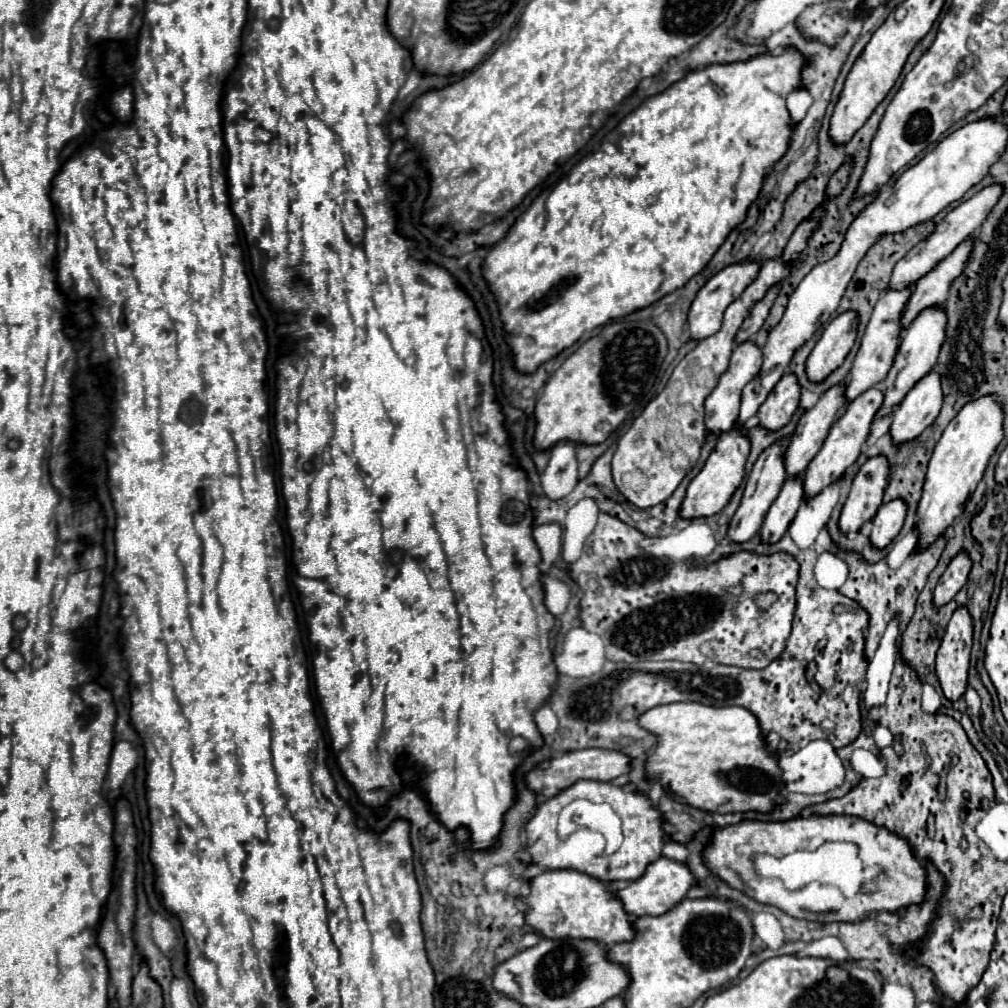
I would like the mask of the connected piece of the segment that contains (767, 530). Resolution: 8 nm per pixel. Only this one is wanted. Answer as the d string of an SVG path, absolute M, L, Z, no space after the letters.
M801 475L789 477L781 487L779 497L775 499L771 509L767 511L765 523L759 531L759 535L765 543L775 543L777 539L781 539L781 535L789 529L789 523L793 521L803 499L805 499L803 477Z

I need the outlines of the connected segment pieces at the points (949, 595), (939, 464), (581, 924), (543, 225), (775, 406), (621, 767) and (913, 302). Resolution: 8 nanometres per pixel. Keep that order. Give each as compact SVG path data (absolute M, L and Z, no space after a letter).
M959 551L953 561L949 563L947 571L941 575L937 587L935 587L935 595L933 595L933 605L941 607L945 603L949 603L957 591L967 583L967 575L971 571L971 557L967 551Z
M983 395L975 401L963 405L963 409L951 419L947 429L943 431L939 443L929 461L927 479L923 485L923 497L919 503L919 547L927 547L937 539L937 535L945 533L945 529L963 513L965 501L975 491L977 483L981 481L989 459L993 457L995 449L1003 441L1003 405L997 401L995 395Z
M557 869L545 871L531 881L531 893L523 899L531 905L531 911L525 913L525 923L543 933L547 939L563 939L563 937L589 937L597 939L605 945L623 943L635 937L635 927L629 919L629 913L623 909L617 891L609 887L607 881L585 875L573 869Z
M787 47L781 55L755 55L747 61L735 61L735 63L713 63L703 69L689 71L681 81L667 87L663 93L657 93L649 99L645 99L633 113L629 113L621 123L619 129L611 131L605 137L605 143L601 143L597 153L587 155L581 163L577 163L571 173L562 178L549 193L541 193L531 207L515 221L511 231L503 241L499 241L485 257L483 263L483 275L491 287L491 291L497 297L501 319L505 323L507 343L515 357L515 367L523 373L535 371L541 363L553 359L563 349L575 345L579 337L585 331L591 331L609 319L625 317L633 313L635 309L649 307L657 299L665 297L667 293L673 293L681 285L685 285L693 275L701 273L705 265L711 261L715 251L725 243L727 235L747 217L749 205L757 199L765 175L769 169L785 155L791 143L793 135L793 121L789 115L789 109L785 105L785 99L791 91L799 89L803 85L801 71L807 63L807 57L797 51L795 47Z
M789 371L781 377L781 381L769 393L767 401L761 405L759 411L761 425L773 431L787 425L791 415L799 407L799 397L801 397L801 385L797 381L797 375Z
M581 749L571 751L563 755L555 755L551 761L545 761L541 767L537 767L533 773L527 775L527 785L537 793L539 801L549 801L557 793L571 787L575 781L581 779L597 779L597 781L611 781L615 777L627 775L631 771L631 757L625 755L619 749Z
M965 239L963 243L959 243L951 255L947 255L945 259L941 259L933 271L929 271L925 277L921 277L915 283L913 295L909 299L909 307L905 309L905 319L901 319L901 323L905 323L905 327L917 317L919 311L923 311L925 307L939 307L947 301L951 283L963 273L969 257L973 251L973 239Z

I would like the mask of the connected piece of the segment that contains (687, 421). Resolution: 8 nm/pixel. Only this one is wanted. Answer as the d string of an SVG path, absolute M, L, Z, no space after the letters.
M765 261L757 279L735 299L723 317L723 325L717 333L701 339L693 351L689 351L681 363L675 367L665 389L647 403L643 413L633 421L631 429L619 439L617 451L613 455L613 481L617 489L637 507L649 509L667 501L685 475L699 461L701 447L707 437L705 429L705 409L703 403L709 393L719 383L719 377L727 371L731 353L737 345L737 331L753 305L763 299L771 285L787 279L791 269L783 261Z

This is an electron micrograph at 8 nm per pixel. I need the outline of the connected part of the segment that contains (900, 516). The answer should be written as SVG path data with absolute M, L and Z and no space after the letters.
M893 499L887 505L881 505L871 531L871 543L879 549L887 547L901 531L907 515L907 503L903 499Z

